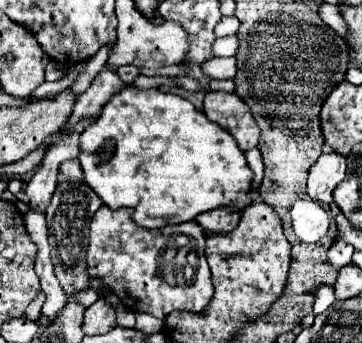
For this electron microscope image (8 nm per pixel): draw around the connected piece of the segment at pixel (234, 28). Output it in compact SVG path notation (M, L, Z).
M223 16L214 29L215 37L231 37L239 31L241 23L235 16Z

